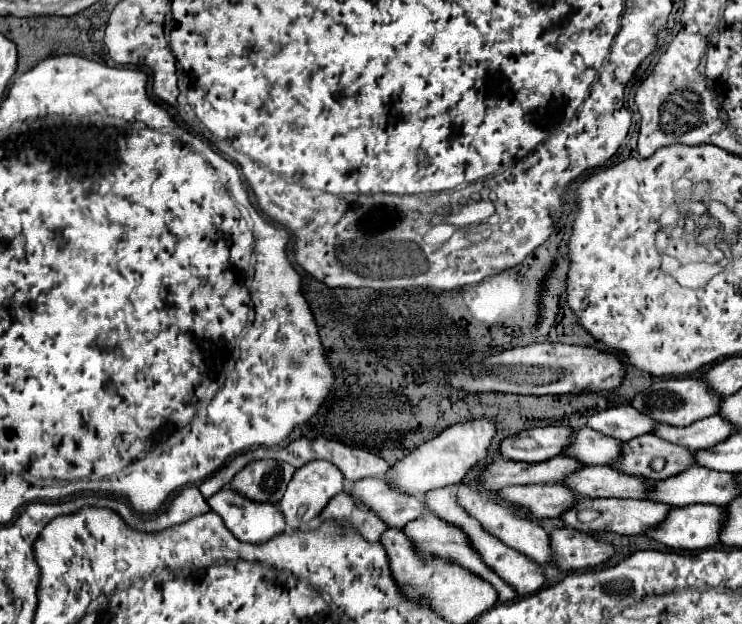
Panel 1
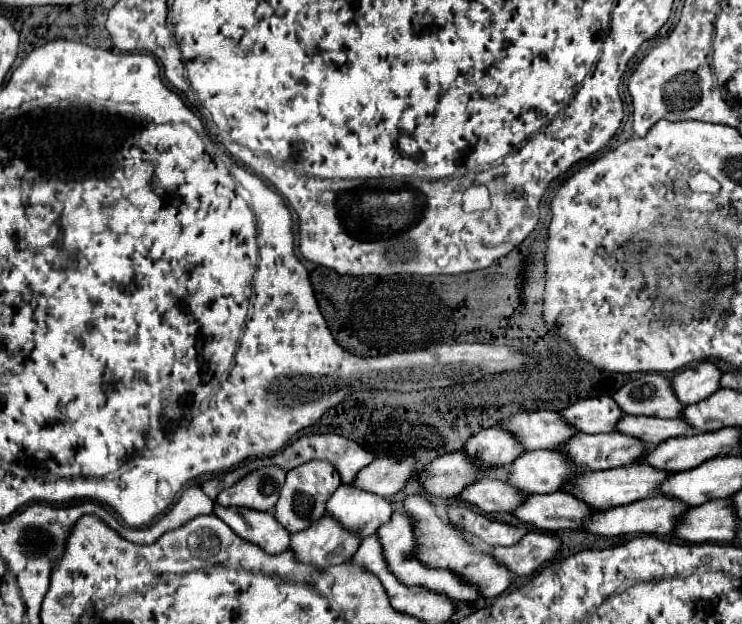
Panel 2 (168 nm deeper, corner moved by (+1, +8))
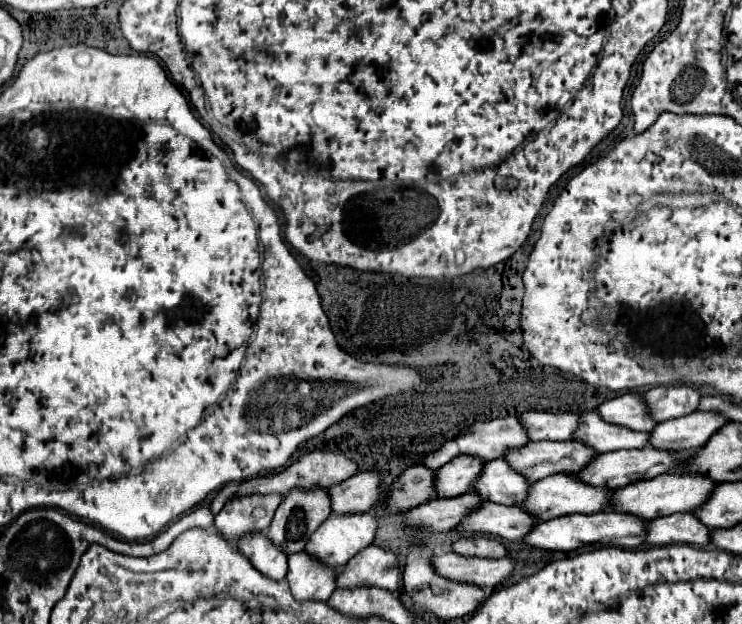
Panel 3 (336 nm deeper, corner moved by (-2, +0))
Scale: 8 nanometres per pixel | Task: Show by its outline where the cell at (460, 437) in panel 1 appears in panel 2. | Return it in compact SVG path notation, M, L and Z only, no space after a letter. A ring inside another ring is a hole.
M413 457L375 459L357 473L351 485L381 497L391 497L405 487L407 479L413 473L413 465L415 465Z

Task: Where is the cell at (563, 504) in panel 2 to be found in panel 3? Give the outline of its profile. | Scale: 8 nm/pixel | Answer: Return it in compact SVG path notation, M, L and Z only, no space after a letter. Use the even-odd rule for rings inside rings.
M486 501L466 519L466 523L458 525L458 531L476 531L506 541L520 541L538 525L538 521L540 519L530 515L524 507L494 505Z

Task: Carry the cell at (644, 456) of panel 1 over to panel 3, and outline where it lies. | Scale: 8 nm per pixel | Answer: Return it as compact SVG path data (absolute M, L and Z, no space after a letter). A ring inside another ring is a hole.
M538 441L518 453L510 453L506 461L528 481L540 481L556 473L576 475L588 467L596 455L598 451L582 441Z

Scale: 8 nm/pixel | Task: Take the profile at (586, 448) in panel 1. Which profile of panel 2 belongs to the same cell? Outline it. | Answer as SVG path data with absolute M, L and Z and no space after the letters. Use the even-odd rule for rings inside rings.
M523 411L499 421L499 425L519 437L525 451L557 449L563 441L577 433L575 427L565 423L559 413L553 411Z

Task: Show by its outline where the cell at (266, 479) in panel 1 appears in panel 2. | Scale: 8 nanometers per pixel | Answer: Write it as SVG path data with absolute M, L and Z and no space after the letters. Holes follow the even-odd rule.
M263 467L245 475L233 487L223 489L215 505L223 507L249 507L257 511L271 511L279 499L285 481L285 469Z

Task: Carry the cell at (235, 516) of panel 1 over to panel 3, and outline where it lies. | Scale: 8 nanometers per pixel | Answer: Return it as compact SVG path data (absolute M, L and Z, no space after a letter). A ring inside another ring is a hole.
M248 533L238 539L238 549L250 559L250 563L270 579L284 579L286 577L286 553L278 549L266 535L262 533Z

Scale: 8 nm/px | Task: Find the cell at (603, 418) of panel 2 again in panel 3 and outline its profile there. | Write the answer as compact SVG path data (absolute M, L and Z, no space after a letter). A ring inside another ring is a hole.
M528 411L520 415L530 429L530 441L572 441L580 425L580 415L576 413L546 413Z

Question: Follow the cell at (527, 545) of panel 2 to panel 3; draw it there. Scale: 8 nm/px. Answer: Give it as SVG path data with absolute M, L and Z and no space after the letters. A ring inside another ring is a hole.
M448 553L434 557L434 567L444 577L474 583L480 587L496 587L514 573L514 559L510 555L502 559L484 559L484 557L462 557L458 553Z

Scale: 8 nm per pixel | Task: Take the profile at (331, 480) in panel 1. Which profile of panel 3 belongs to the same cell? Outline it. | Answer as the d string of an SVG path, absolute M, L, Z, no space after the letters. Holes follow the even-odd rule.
M320 485L316 487L310 487L310 489L300 489L300 487L294 487L290 489L282 503L278 505L276 513L274 513L274 519L270 523L270 529L268 529L268 537L284 551L284 553L296 553L296 551L302 551L310 539L310 535L322 525L322 521L332 513L332 507L330 507L330 495L326 489L322 489Z

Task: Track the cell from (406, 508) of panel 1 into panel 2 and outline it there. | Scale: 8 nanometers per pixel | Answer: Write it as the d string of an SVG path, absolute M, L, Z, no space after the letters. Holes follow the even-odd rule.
M341 485L327 501L327 515L365 539L391 519L391 503L385 497Z

